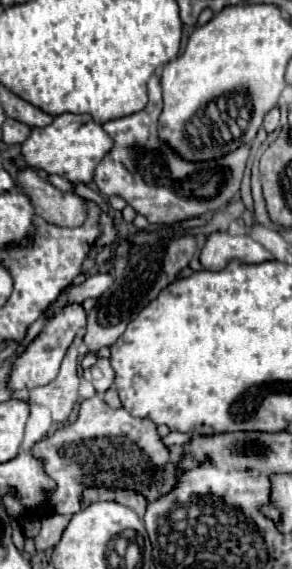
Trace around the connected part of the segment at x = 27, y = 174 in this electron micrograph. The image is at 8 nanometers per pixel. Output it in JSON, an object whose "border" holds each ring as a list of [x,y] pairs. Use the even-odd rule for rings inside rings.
{"border":[[[33,168],[17,172],[17,184],[29,196],[35,214],[55,226],[81,226],[85,222],[85,200],[73,192],[61,192],[49,182],[41,180]]]}

